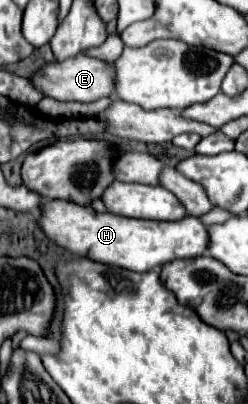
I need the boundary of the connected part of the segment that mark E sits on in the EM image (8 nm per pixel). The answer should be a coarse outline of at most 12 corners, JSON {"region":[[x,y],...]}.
{"region":[[73,56],[39,68],[49,98],[95,102],[113,94],[109,62]]}

